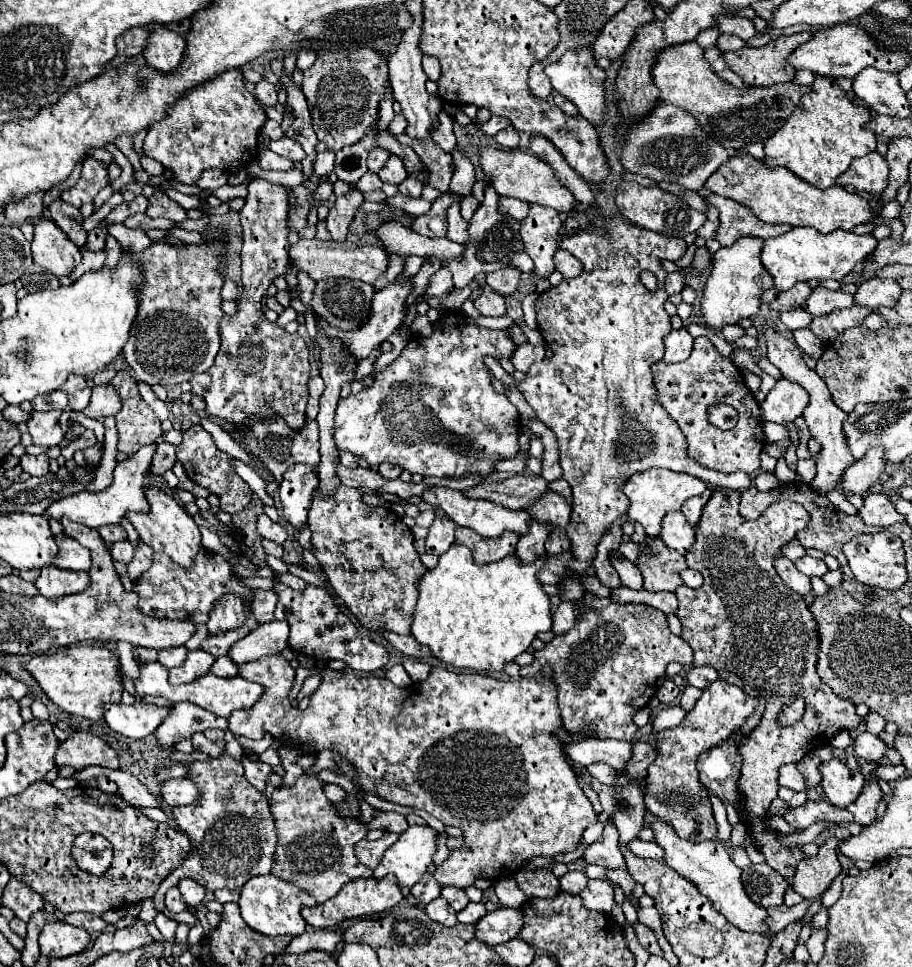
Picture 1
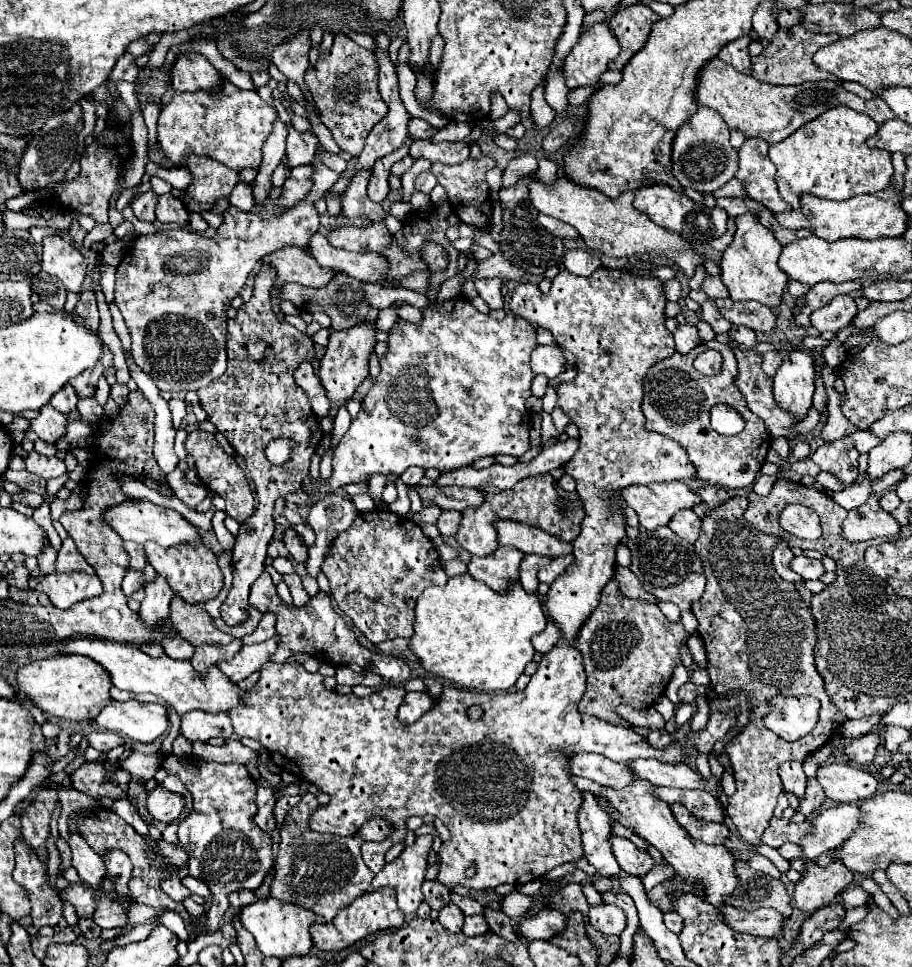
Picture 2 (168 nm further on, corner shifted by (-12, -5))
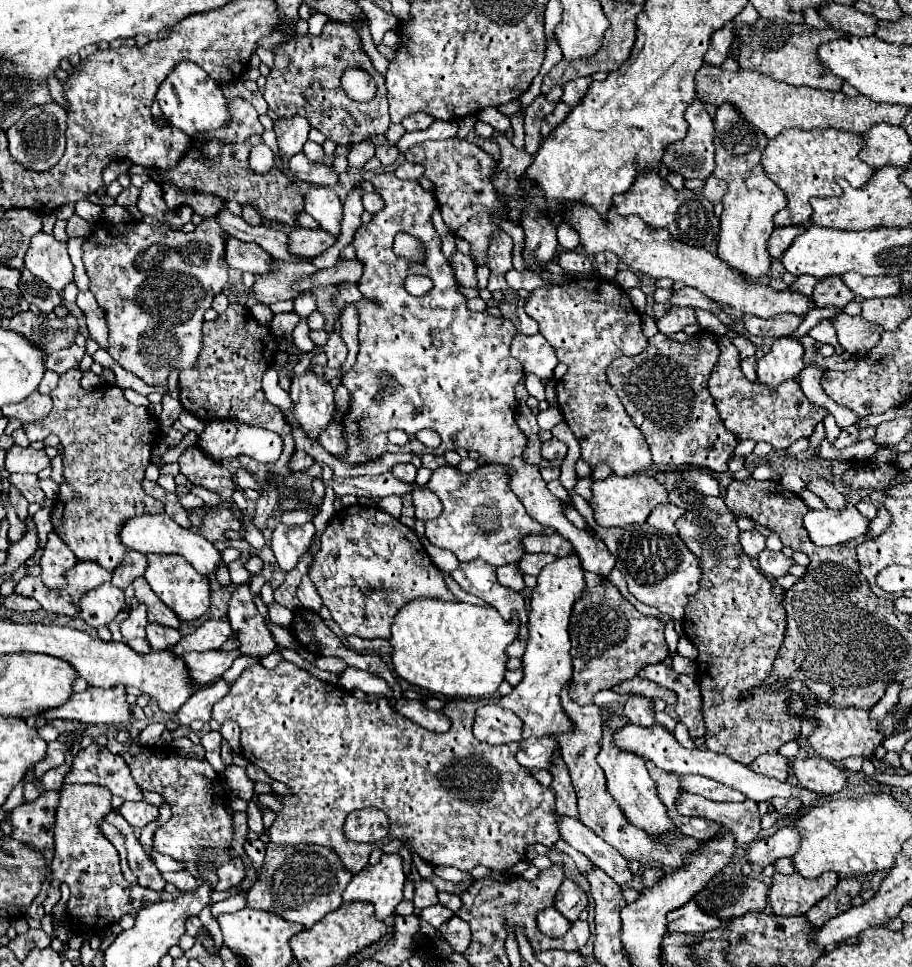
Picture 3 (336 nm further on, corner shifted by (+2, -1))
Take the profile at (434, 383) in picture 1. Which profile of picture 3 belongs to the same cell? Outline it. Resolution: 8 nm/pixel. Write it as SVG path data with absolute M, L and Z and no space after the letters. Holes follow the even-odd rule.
M394 172L374 174L370 182L374 184L376 194L384 200L384 208L372 216L372 222L368 226L360 226L354 234L356 258L364 266L364 274L358 282L358 288L364 298L354 302L358 316L360 316L358 360L348 370L348 374L342 378L342 384L352 396L352 406L348 414L344 416L344 434L348 440L348 454L342 460L348 460L350 464L366 464L370 460L380 458L386 452L418 452L418 454L442 456L444 452L456 450L458 446L466 450L474 450L478 452L480 466L498 464L510 470L510 490L518 494L526 512L540 524L552 526L554 530L558 530L558 534L570 540L584 570L600 574L600 576L608 576L610 570L614 568L614 556L610 554L610 550L606 550L606 544L592 532L580 530L566 520L562 512L564 502L560 502L554 494L550 494L550 490L546 488L546 482L540 476L540 467L528 464L522 456L524 448L528 446L528 438L516 424L514 386L518 384L518 380L522 380L524 372L522 372L522 364L510 356L510 342L516 336L516 328L512 326L510 320L472 312L466 306L466 298L458 292L454 270L440 250L440 236L434 230L434 224L430 218L438 206L436 196L432 192L424 192L420 184L414 180L396 178ZM396 234L410 234L422 242L422 248L424 248L422 262L414 262L412 258L394 254L392 246L394 246ZM410 274L428 276L434 282L432 292L428 292L422 298L408 294L404 288L404 280ZM374 300L378 300L380 306L376 306ZM392 428L402 428L410 436L410 442L406 446L392 444L388 440L388 432ZM422 428L436 430L442 438L442 444L434 450L420 444L416 440L416 432Z

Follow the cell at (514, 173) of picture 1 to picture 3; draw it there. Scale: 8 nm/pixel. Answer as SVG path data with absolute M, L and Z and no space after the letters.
M570 206L570 210L566 210L566 222L570 226L574 226L574 230L578 230L578 234L582 238L582 246L590 256L594 256L596 252L610 250L616 256L620 256L620 260L632 272L642 272L652 278L672 278L674 282L680 280L686 286L700 290L710 300L720 302L722 306L736 308L744 314L756 314L760 318L772 318L772 316L784 314L784 312L790 312L796 316L806 316L812 308L816 308L816 304L810 300L810 296L790 290L790 288L778 292L778 290L770 288L768 284L750 282L744 274L730 268L726 262L722 262L718 256L714 256L706 248L686 246L684 242L674 240L668 234L668 230L650 230L650 226L646 226L638 216L622 218L620 214L616 214L616 210L612 206L608 218L610 218L610 224L604 222L602 218L598 218L598 214L594 214L594 210L590 210L590 206Z

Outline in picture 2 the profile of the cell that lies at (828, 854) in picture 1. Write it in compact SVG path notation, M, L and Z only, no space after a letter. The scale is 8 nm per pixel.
M838 860L818 870L806 870L802 880L796 884L794 906L812 914L818 908L832 904L832 900L844 892L852 880L854 874Z

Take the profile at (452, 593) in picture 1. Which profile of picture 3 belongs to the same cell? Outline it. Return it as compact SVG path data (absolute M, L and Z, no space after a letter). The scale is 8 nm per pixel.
M414 600L398 614L392 622L392 664L396 674L432 694L442 694L446 698L484 698L492 696L504 680L506 674L506 646L518 636L518 618L506 622L494 608L480 608L466 602L438 602L438 600Z

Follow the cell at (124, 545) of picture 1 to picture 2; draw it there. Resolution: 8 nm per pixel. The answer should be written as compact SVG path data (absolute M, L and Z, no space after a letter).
M128 566L126 576L124 576L124 580L122 580L122 590L124 590L124 594L130 598L132 592L138 590L138 588L142 588L142 586L144 586L144 572L134 570L132 566Z

